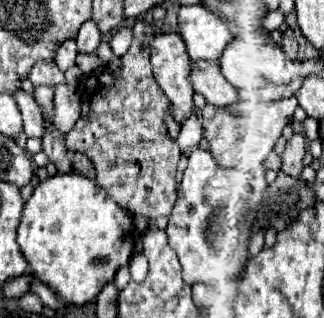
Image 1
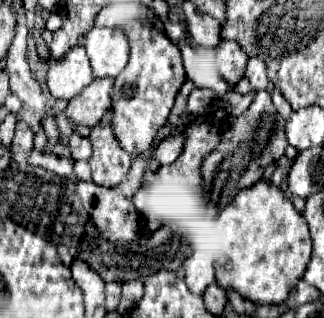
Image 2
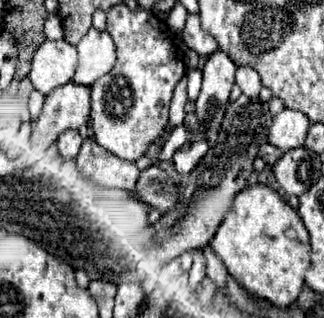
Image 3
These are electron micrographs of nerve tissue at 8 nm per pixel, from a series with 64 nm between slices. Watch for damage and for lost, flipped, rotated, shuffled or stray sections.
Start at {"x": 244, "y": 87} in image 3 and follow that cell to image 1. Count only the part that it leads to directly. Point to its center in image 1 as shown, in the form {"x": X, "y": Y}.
{"x": 65, "y": 56}

